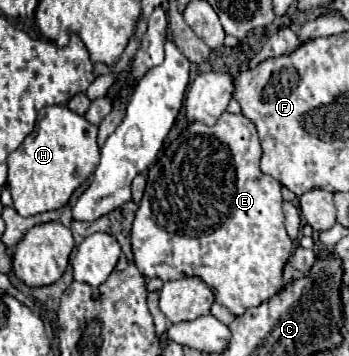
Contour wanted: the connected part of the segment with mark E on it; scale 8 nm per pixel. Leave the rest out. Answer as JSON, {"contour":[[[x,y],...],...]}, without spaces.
{"contour":[[[224,112],[214,126],[194,122],[158,162],[158,168],[154,164],[148,170],[148,184],[132,224],[138,270],[146,278],[200,278],[214,290],[216,302],[236,316],[278,294],[292,240],[284,230],[282,186],[260,170],[254,122],[230,112]]]}

